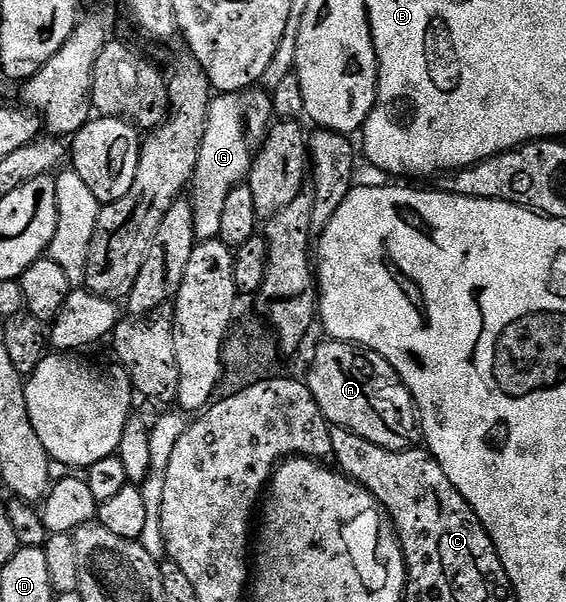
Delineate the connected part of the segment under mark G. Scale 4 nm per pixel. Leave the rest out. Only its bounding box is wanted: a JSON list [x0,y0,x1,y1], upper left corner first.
[189,93,253,242]

